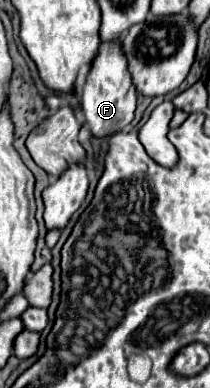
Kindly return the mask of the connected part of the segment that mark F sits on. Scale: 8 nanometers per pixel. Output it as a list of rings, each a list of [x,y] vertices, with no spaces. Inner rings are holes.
[[[120,39],[102,41],[98,47],[98,55],[94,57],[82,87],[82,111],[84,111],[86,123],[92,129],[92,135],[104,137],[128,127],[134,119],[136,99],[138,99],[138,93],[136,93],[136,87],[132,85],[132,77],[122,53]]]

